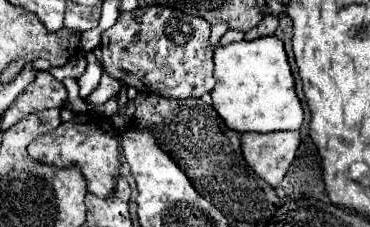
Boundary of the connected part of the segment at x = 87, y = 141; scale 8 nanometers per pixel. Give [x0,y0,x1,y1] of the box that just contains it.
[29,112,121,198]

